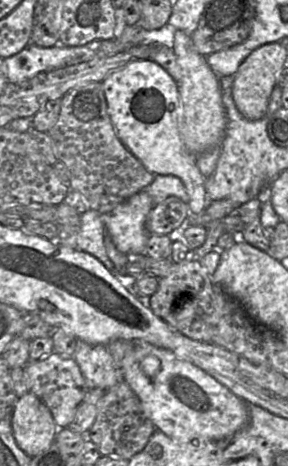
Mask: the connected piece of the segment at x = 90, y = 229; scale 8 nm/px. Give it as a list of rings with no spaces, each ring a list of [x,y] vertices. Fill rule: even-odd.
[[[89,208],[81,214],[76,248],[96,257],[115,275],[115,268],[107,256],[104,241],[105,226],[101,214]]]

